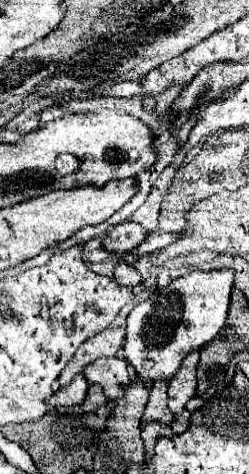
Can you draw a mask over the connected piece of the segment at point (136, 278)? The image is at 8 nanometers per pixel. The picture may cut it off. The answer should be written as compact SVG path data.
M119 262L115 266L115 280L121 286L137 286L141 282L141 276L139 276L139 272L133 266L129 266L125 262Z

